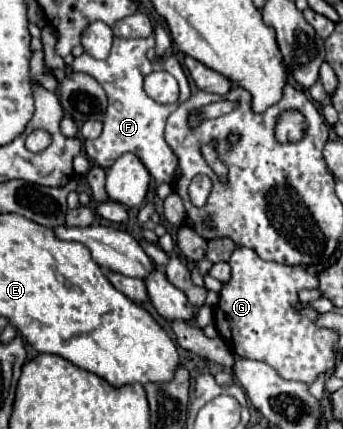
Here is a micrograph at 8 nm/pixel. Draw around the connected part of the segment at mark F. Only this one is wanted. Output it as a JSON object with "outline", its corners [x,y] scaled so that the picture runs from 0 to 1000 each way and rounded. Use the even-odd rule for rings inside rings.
{"outline":[[[440,86],[434,91],[335,91],[329,114],[312,138],[271,138],[265,128],[242,124],[242,128],[219,133],[207,156],[213,156],[213,166],[242,166],[242,170],[259,170],[265,179],[277,179],[294,193],[294,203],[306,207],[312,231],[318,231],[306,277],[300,277],[300,310],[271,329],[259,329],[259,324],[242,329],[254,366],[271,371],[283,385],[294,385],[300,394],[318,394],[341,366],[353,366],[364,352],[382,352],[423,380],[423,389],[434,394],[440,413],[452,413],[458,427],[475,427],[475,422],[493,427],[499,408],[516,389],[516,375],[510,375],[510,357],[499,357],[499,343],[487,338],[487,329],[475,319],[475,305],[481,305],[487,273],[510,259],[516,245],[469,245],[469,240],[446,235],[417,212],[417,184],[423,184],[423,175],[434,175],[440,166],[458,166],[458,161],[499,170],[528,203],[528,235],[551,231],[551,189],[510,133],[487,133],[475,142],[475,152],[440,147],[423,128],[434,110],[440,110]]]}

